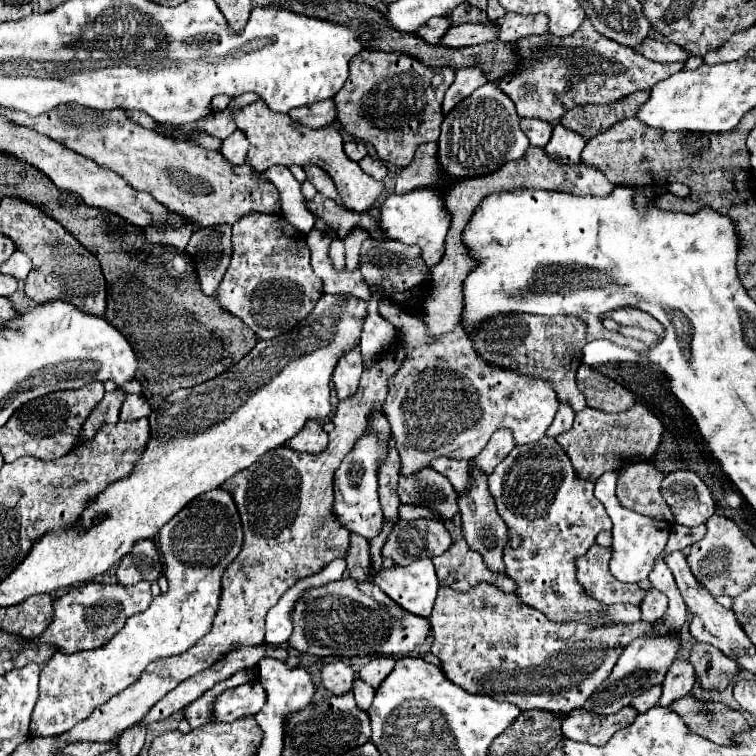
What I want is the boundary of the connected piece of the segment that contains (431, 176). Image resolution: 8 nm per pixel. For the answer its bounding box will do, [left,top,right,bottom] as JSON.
[395,143,439,193]

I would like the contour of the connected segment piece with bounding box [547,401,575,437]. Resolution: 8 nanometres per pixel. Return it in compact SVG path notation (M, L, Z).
M561 401L561 403L559 403L559 411L557 411L557 415L555 415L555 421L553 421L551 427L547 429L547 435L557 437L559 433L571 429L571 425L573 425L573 417L575 417L573 407L571 407L567 401Z

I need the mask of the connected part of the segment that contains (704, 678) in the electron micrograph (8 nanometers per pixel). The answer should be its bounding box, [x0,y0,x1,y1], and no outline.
[689,643,739,691]

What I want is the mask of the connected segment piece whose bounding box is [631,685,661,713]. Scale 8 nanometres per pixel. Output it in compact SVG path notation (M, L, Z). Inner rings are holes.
M655 685L655 687L651 687L649 691L645 691L643 695L635 697L635 699L631 701L631 707L635 707L639 713L645 713L647 709L651 709L651 707L657 705L659 697L661 697L661 685Z

